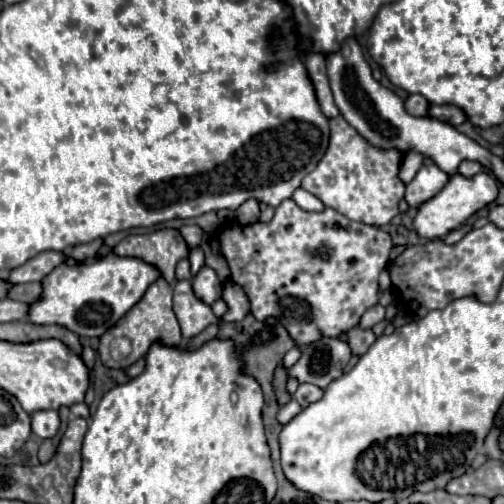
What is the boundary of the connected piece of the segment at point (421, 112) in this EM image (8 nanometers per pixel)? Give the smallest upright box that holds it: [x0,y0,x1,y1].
[406,94,428,116]

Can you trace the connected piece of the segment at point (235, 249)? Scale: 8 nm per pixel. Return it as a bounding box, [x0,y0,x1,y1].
[218,200,392,348]

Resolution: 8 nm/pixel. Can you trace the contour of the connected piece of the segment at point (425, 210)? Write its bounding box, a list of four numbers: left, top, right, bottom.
[414,172,498,240]

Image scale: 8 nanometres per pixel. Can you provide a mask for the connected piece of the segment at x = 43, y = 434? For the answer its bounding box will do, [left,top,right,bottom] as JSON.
[32,410,60,438]

